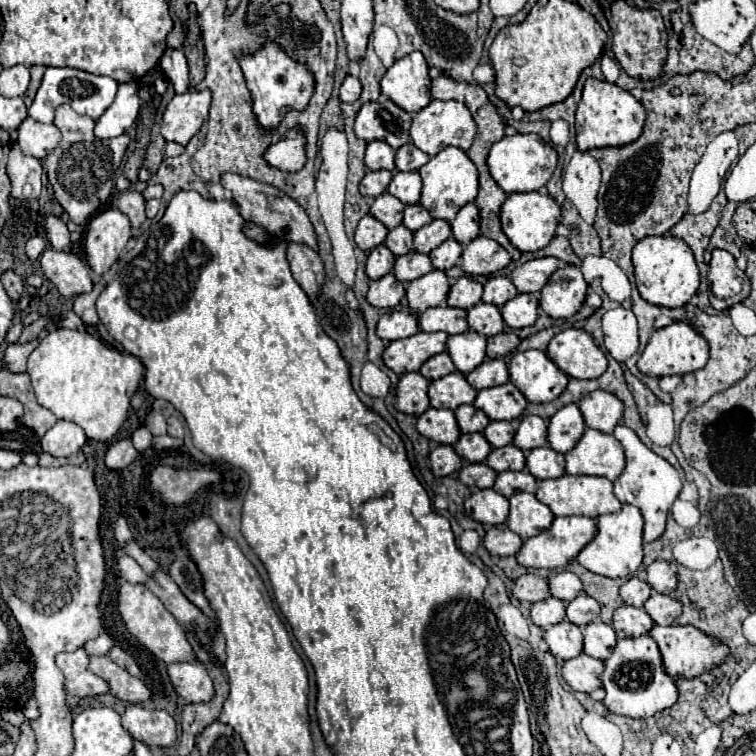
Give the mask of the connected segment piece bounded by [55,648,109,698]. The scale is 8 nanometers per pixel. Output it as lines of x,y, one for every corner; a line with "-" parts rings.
77,648
75,652
61,652
55,656
57,666
61,668
65,676
65,690
71,696
87,698
87,696
99,696
103,692
109,692
107,682
93,672
89,672
89,656
83,648

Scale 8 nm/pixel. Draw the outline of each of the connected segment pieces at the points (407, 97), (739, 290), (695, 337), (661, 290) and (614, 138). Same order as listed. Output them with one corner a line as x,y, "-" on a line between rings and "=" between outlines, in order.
421,52
397,60
381,80
381,92
407,112
419,112
433,100
429,88
429,66
=
713,250
707,274
711,292
709,302
715,310
727,310
749,296
749,278
737,268
735,258
727,250
=
673,322
665,328
659,328
651,334
647,348
643,350
637,366
647,376
671,376
671,374
689,374
703,368
709,360
707,340
687,322
=
645,236
633,248
633,266
635,266
635,284
643,300
665,306
679,308
689,302
689,298
699,288
699,268
695,264
691,248
675,236
=
587,78
575,118
577,118
575,120
577,146
581,152
587,152
591,148
619,146
637,140
645,124
645,108
637,98
633,98
627,90
619,88
617,84
611,84
607,80

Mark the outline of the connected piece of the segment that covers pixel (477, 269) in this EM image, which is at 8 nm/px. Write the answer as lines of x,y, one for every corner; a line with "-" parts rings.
477,236
473,242
463,246
461,268
469,276
489,276
511,262
511,256
495,240

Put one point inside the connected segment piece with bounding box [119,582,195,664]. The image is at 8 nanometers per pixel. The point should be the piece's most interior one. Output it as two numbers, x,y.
145,616

